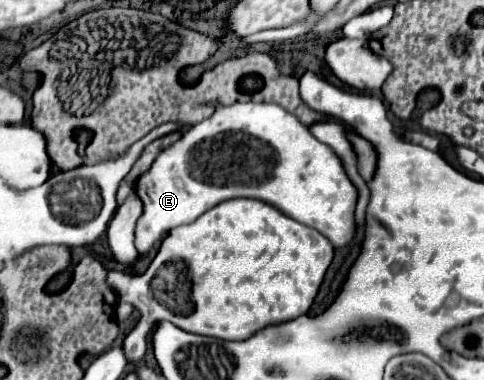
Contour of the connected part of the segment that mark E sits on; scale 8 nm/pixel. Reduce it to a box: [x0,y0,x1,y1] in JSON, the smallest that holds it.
[135,103,357,255]

